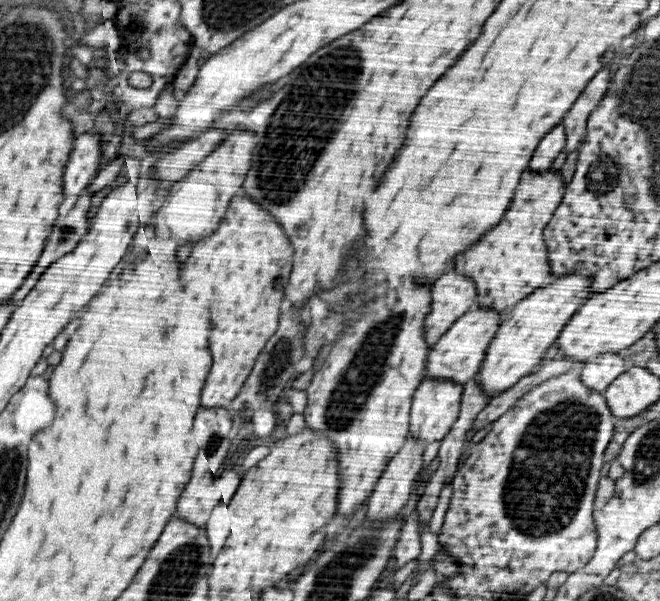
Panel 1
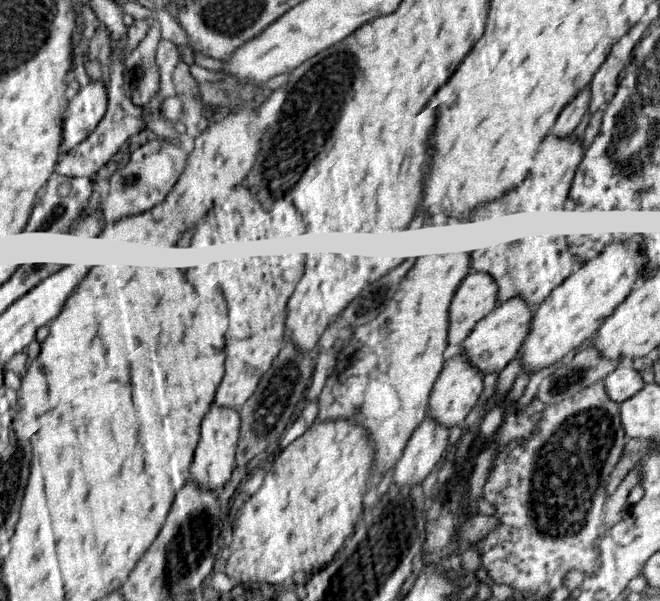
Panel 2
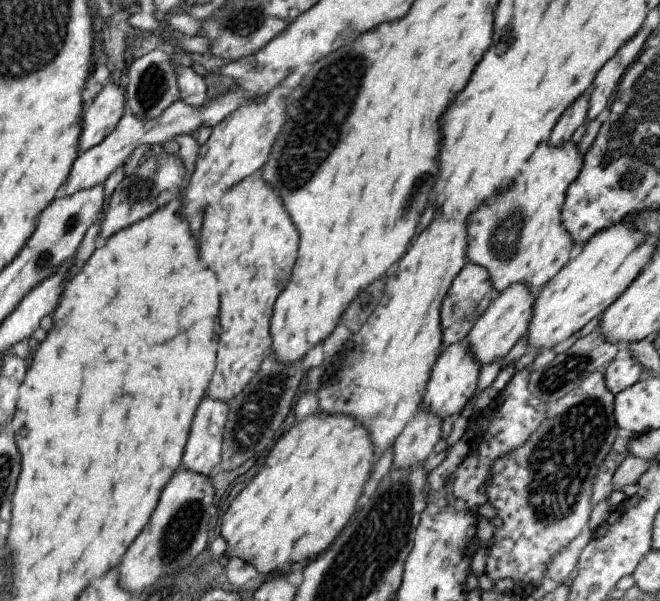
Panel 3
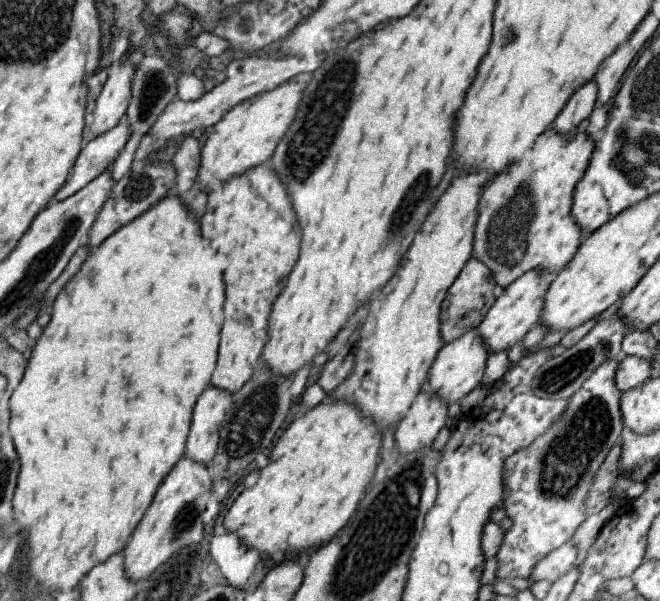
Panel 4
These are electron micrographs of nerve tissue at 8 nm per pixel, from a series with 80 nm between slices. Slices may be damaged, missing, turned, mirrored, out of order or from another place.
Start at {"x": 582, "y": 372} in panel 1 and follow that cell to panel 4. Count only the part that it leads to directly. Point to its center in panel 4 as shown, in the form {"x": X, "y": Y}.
{"x": 632, "y": 371}

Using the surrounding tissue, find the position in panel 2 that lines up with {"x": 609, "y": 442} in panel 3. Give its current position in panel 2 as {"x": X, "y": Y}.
{"x": 619, "y": 448}

